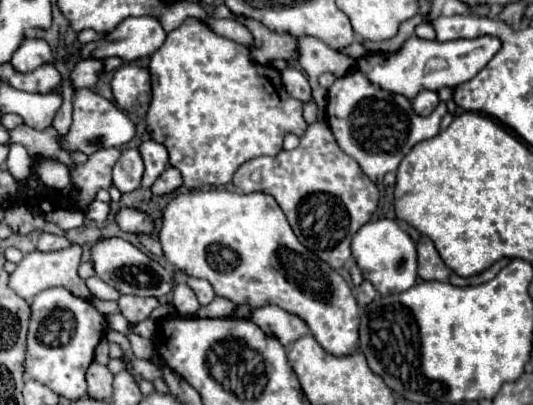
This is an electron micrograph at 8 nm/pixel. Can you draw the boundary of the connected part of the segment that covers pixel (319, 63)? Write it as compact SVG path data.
M301 36L297 38L297 62L301 64L301 68L307 72L309 82L313 86L313 92L317 88L317 78L323 72L333 72L333 74L347 74L353 66L355 60L339 54L335 50L331 50L329 46L325 46L321 40L317 38L309 38L309 36Z

